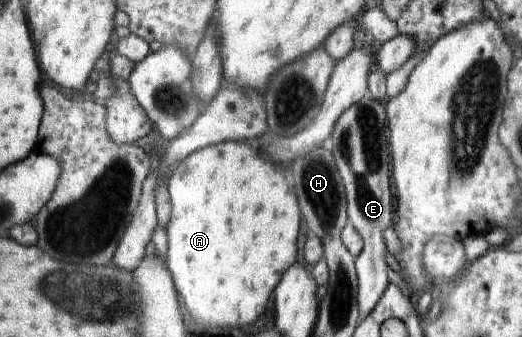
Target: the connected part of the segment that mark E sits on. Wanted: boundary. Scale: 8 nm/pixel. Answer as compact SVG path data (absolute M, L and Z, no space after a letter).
M367 93L357 105L347 109L335 123L328 147L346 193L346 223L357 229L364 244L361 254L355 258L361 321L375 309L390 283L387 277L389 267L385 261L385 253L388 251L383 231L393 226L395 197L392 184L392 152L384 102L374 101Z

